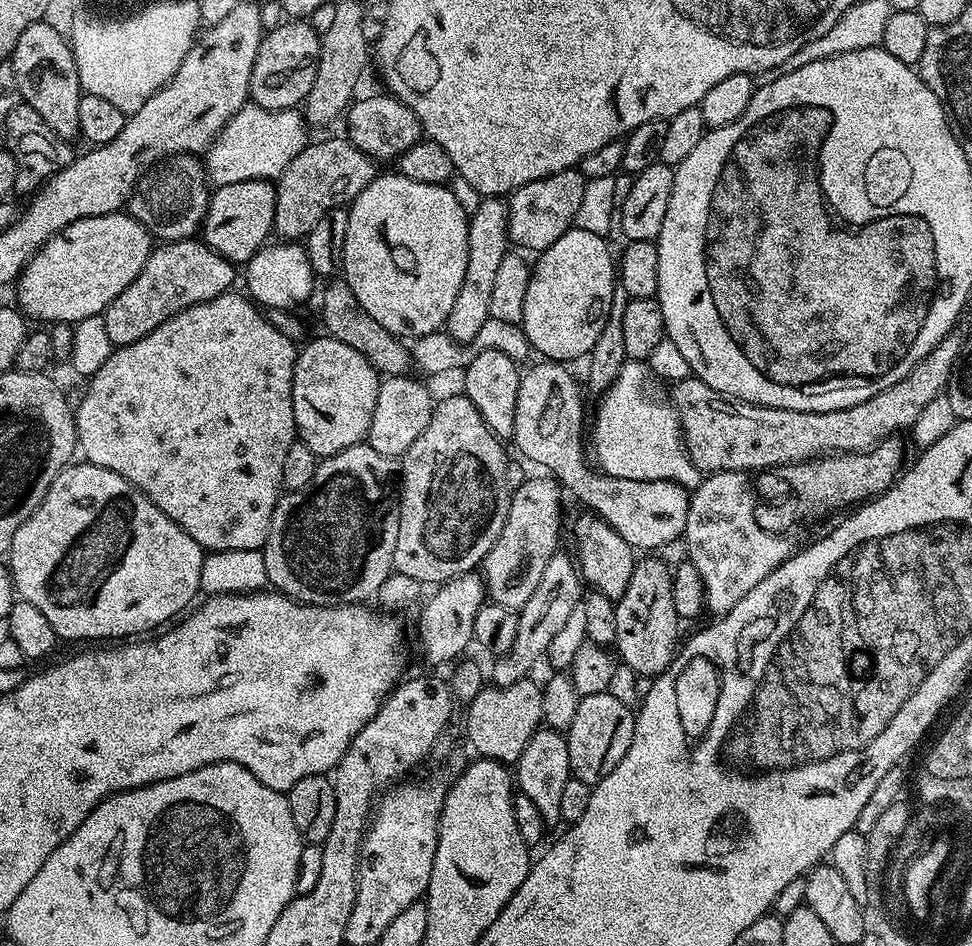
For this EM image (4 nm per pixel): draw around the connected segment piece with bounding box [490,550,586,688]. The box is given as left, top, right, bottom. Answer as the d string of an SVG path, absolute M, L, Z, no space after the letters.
M558 550L550 558L550 562L546 562L546 571L543 572L538 586L534 589L534 594L530 594L530 598L518 610L518 634L514 634L514 646L509 652L497 655L496 660L492 664L492 672L490 668L490 680L495 687L510 686L513 682L525 679L529 675L528 672L536 663L541 662L547 654L550 642L561 631L565 621L569 619L570 610L574 606L578 606L582 602L582 597L586 591L586 585L581 577L579 567L571 555L568 556L564 550Z

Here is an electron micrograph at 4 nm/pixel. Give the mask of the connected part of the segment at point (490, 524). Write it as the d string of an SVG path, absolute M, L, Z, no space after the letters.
M463 394L457 396L448 396L445 400L437 399L435 401L430 423L426 425L426 430L418 434L414 446L405 452L402 457L402 471L399 473L400 482L400 521L398 522L398 542L394 542L394 562L393 569L399 575L406 578L414 578L421 586L439 586L445 584L447 580L452 580L455 576L461 576L464 572L471 572L477 566L483 565L484 555L494 546L498 534L502 534L502 526L506 522L508 513L508 501L510 499L510 490L506 486L506 466L508 465L509 453L504 453L501 437L492 433L492 427L478 414L478 406L470 402L470 398Z

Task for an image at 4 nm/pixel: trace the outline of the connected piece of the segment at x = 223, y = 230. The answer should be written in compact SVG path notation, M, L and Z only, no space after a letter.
M247 180L219 186L209 195L208 209L202 225L202 239L230 263L247 265L250 258L269 243L274 229L276 185L271 180Z

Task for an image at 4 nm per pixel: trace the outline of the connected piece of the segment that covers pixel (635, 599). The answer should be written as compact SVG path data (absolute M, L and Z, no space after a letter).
M648 554L637 559L634 574L630 574L630 586L626 586L626 594L622 594L622 598L615 601L615 651L620 651L620 656L630 671L637 672L640 676L648 676L647 678L663 674L676 656L682 640L682 621L674 610L674 598L670 598L672 573L669 565L664 565L656 556L658 555Z

